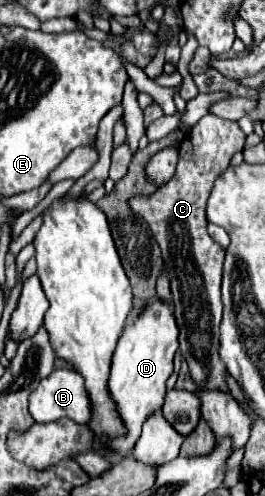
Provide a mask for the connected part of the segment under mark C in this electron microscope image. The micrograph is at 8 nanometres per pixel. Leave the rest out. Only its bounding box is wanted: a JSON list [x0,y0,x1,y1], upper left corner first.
[130,114,246,390]

